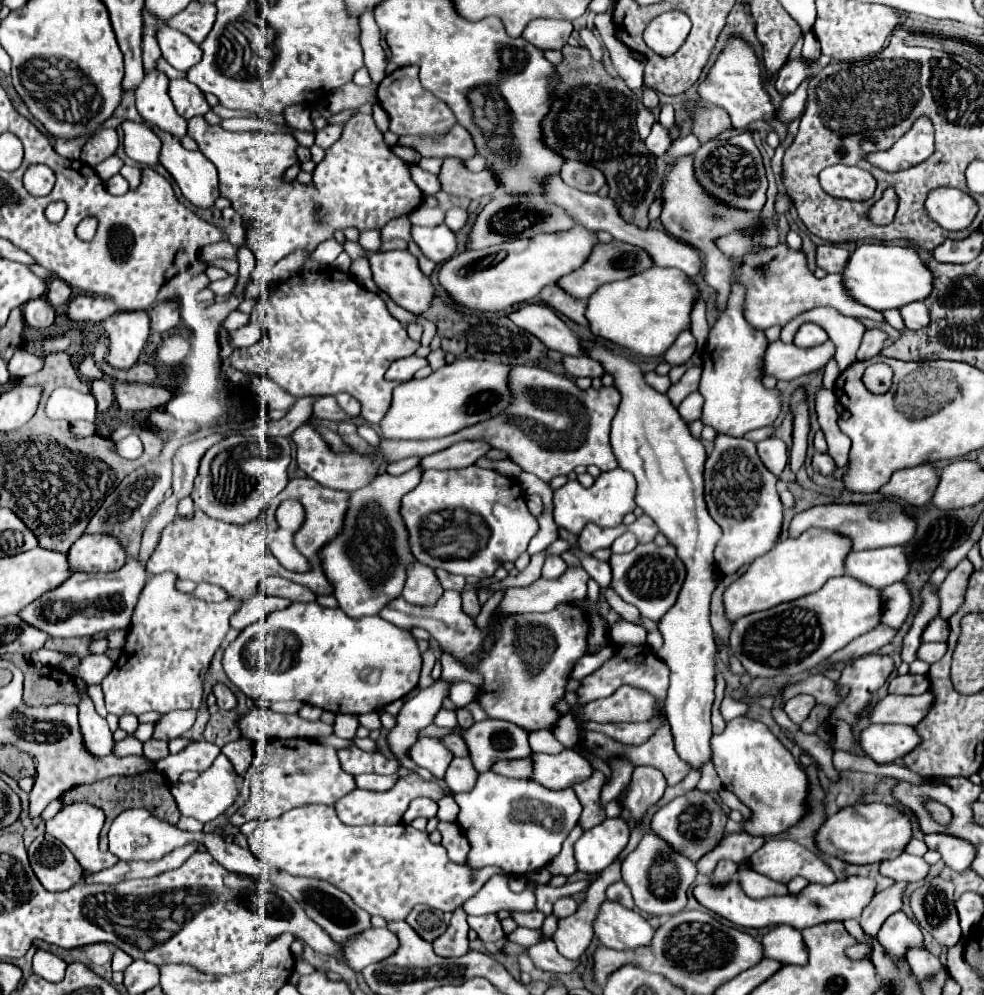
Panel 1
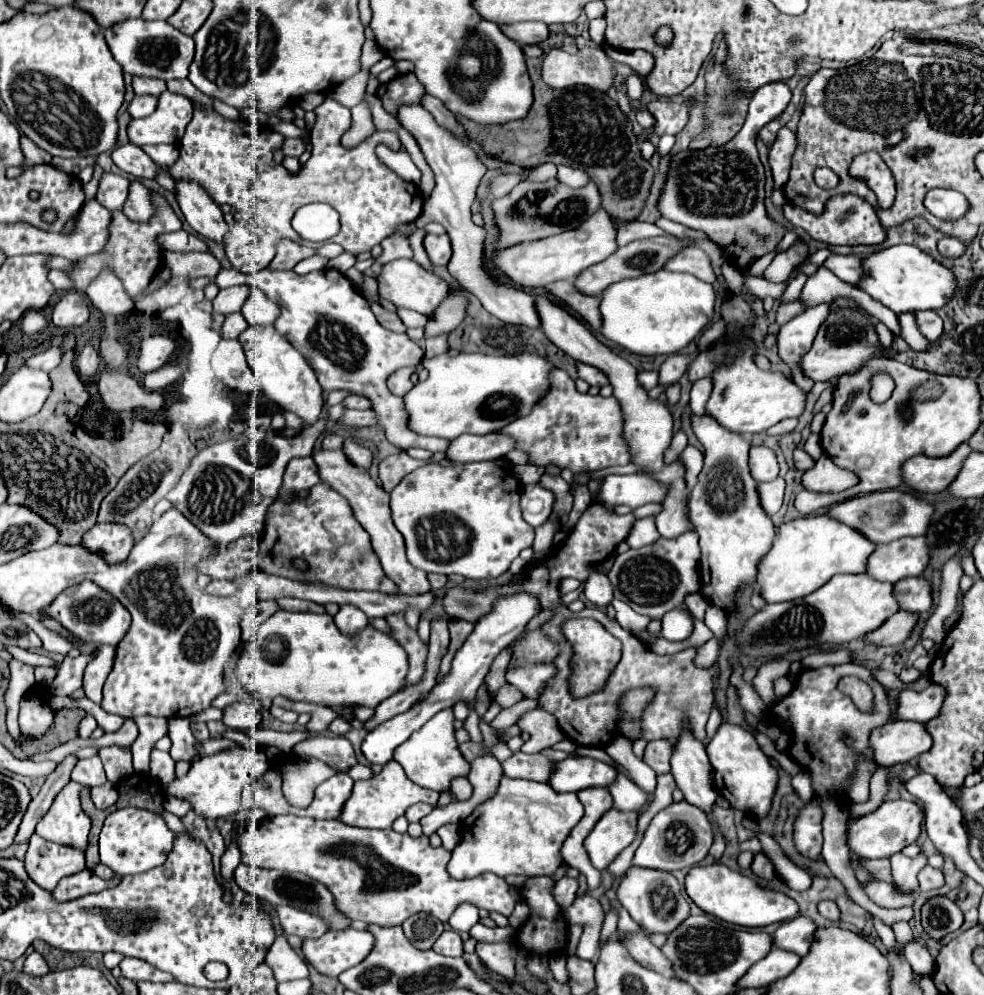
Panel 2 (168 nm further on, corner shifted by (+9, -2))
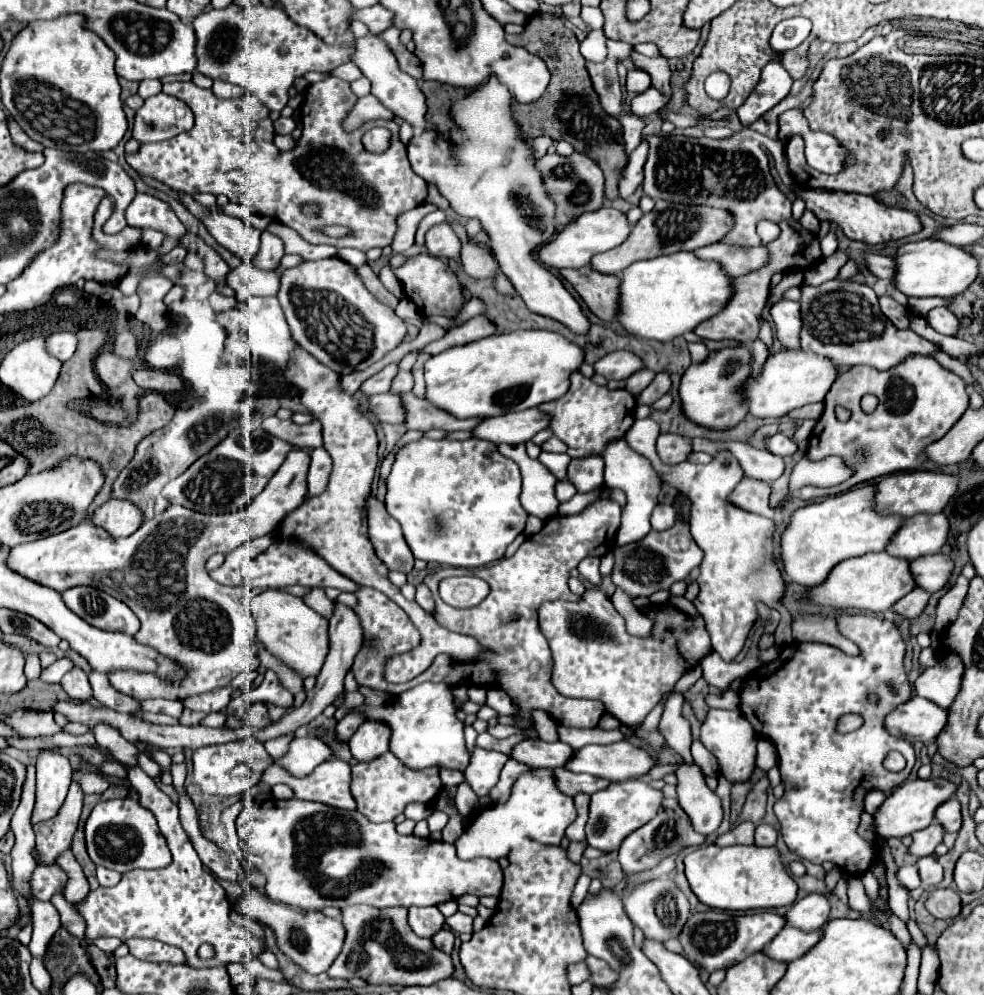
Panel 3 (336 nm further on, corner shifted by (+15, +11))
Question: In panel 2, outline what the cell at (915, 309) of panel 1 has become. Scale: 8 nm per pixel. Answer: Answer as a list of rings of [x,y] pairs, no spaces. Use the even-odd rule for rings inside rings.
[[[917,311],[915,317],[917,317],[917,323],[919,323],[921,333],[931,343],[935,343],[943,335],[943,321],[941,321],[941,317],[935,311]]]

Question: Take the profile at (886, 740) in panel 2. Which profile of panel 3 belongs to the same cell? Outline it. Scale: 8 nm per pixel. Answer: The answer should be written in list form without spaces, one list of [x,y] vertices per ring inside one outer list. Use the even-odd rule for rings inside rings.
[[[913,696],[885,716],[885,730],[907,742],[933,742],[947,722],[947,710]]]

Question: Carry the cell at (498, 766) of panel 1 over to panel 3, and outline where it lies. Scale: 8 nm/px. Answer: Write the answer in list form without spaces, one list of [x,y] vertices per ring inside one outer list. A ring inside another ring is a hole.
[[[523,740],[511,750],[511,758],[529,766],[529,768],[551,768],[563,766],[573,754],[573,748],[559,742],[543,742],[543,740]]]

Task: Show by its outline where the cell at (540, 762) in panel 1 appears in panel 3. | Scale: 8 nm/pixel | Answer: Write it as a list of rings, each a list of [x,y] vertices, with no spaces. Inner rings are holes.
[[[621,740],[607,746],[583,746],[573,752],[573,758],[565,764],[565,768],[577,774],[587,772],[611,782],[623,782],[649,772],[655,762],[657,758],[647,748]]]

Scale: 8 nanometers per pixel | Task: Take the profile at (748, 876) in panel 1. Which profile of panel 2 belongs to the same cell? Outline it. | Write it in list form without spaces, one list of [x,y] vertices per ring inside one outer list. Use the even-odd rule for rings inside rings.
[[[825,899],[819,903],[819,913],[831,921],[839,921],[839,908],[833,901]]]

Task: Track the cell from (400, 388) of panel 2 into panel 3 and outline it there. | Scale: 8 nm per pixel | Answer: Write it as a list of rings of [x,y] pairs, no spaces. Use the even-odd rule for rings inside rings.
[[[399,370],[393,378],[393,386],[391,386],[391,392],[395,394],[403,394],[403,392],[409,392],[413,388],[413,376],[411,372],[405,372],[405,370]]]

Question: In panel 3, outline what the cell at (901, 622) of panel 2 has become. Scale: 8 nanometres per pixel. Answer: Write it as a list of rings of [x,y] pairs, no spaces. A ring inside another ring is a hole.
[[[915,588],[915,590],[911,590],[907,596],[903,596],[899,602],[895,602],[895,606],[893,606],[893,612],[895,614],[901,614],[901,616],[905,616],[905,618],[917,618],[921,612],[923,612],[923,608],[927,606],[927,600],[929,600],[929,592],[925,592],[925,590],[921,590],[921,588]]]

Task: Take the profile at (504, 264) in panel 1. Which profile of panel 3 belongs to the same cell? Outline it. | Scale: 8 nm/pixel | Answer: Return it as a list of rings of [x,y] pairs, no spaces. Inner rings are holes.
[[[601,208],[595,212],[585,212],[581,218],[575,218],[569,222],[569,226],[563,226],[553,234],[549,242],[545,242],[539,250],[537,256],[541,264],[553,266],[553,268],[581,268],[591,262],[591,258],[599,252],[611,250],[613,246],[619,246],[631,232],[631,226],[625,218],[623,212],[615,208]]]

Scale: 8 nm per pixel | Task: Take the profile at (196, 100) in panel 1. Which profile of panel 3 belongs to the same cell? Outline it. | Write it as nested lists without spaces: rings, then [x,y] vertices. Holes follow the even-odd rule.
[[[165,92],[147,98],[135,114],[133,138],[141,144],[161,142],[193,128],[193,112],[185,102]]]

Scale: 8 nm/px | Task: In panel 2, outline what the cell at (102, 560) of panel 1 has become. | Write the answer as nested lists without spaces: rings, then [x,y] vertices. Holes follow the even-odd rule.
[[[97,523],[83,537],[83,545],[87,545],[87,549],[101,551],[109,563],[127,559],[133,543],[131,529],[121,523]]]

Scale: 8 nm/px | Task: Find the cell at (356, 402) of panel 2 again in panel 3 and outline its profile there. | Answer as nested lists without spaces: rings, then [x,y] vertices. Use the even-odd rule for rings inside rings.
[[[389,364],[389,366],[383,368],[381,372],[377,372],[375,376],[367,378],[367,380],[361,384],[359,390],[361,390],[365,396],[389,392],[389,388],[391,388],[391,380],[393,380],[395,374],[397,374],[397,364]]]

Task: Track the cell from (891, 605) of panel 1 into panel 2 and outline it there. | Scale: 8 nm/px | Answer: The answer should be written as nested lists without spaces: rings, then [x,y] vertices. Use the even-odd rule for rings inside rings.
[[[907,577],[895,585],[895,597],[901,609],[907,611],[929,611],[933,605],[931,583],[925,577]]]

